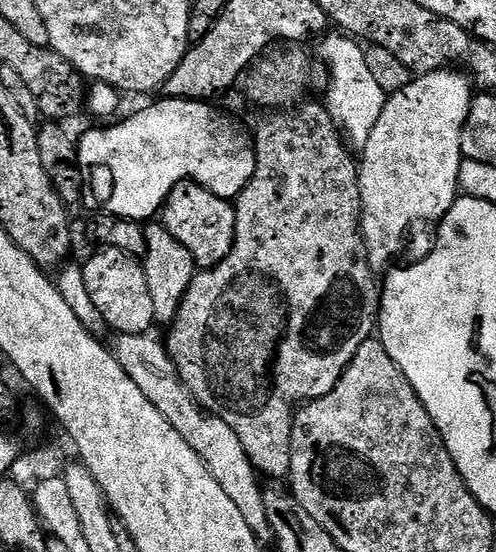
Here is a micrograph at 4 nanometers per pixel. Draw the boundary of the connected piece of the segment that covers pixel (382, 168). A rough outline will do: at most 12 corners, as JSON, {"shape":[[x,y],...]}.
{"shape":[[466,78],[388,94],[359,153],[377,271],[459,196]]}

